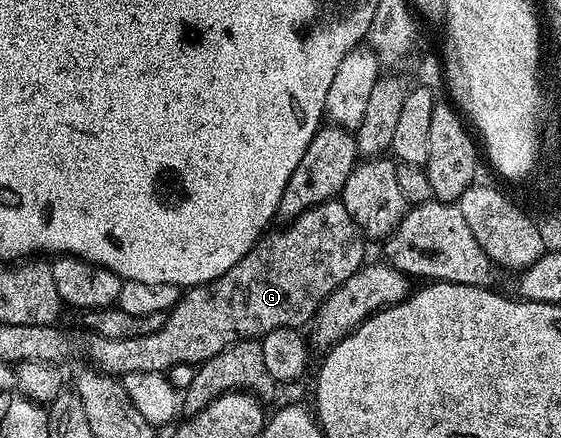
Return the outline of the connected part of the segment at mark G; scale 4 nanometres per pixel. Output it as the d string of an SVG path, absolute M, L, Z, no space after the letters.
M337 198L299 214L281 227L285 228L262 235L253 248L219 278L192 285L172 312L166 315L163 326L159 326L155 334L143 334L139 338L93 336L92 363L100 371L118 378L136 374L139 370L168 373L169 368L176 364L202 364L207 358L215 358L215 354L240 340L256 340L276 328L300 329L301 324L312 321L329 295L366 263L367 240L361 234L361 227L353 221L351 214L347 214Z

